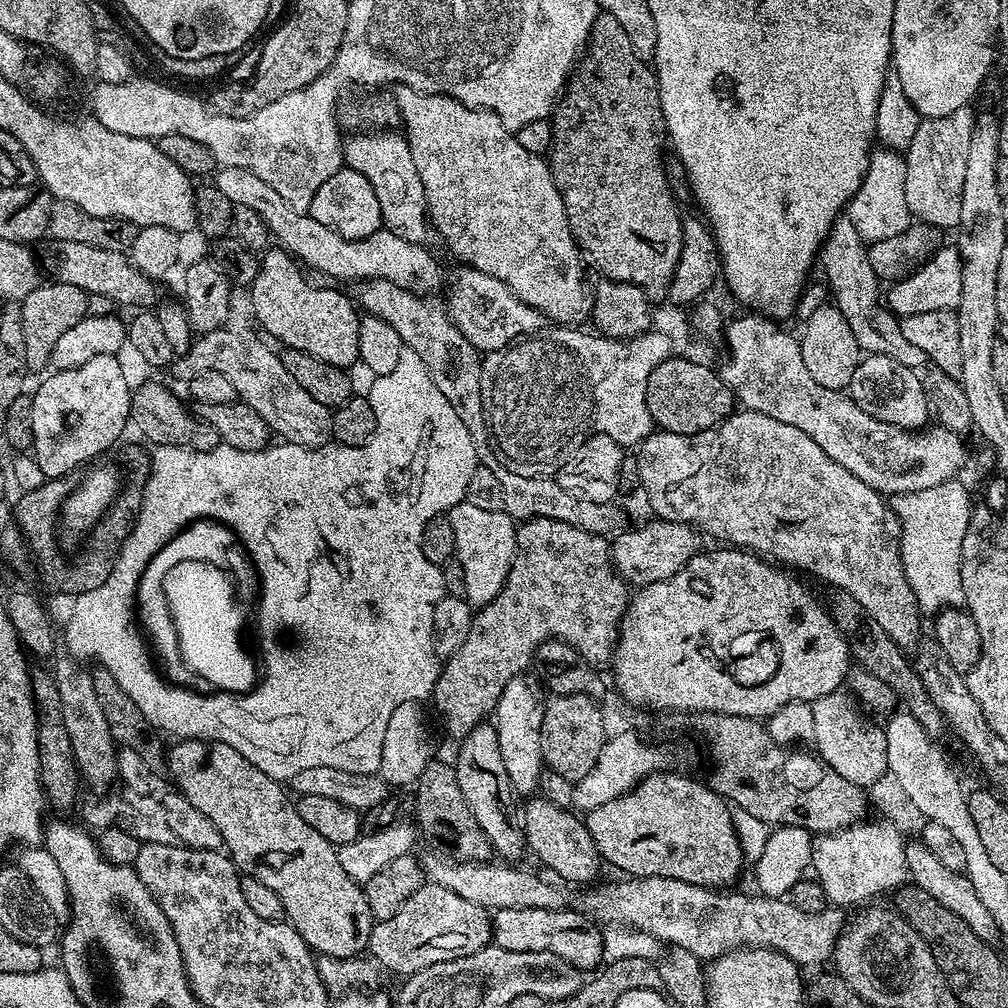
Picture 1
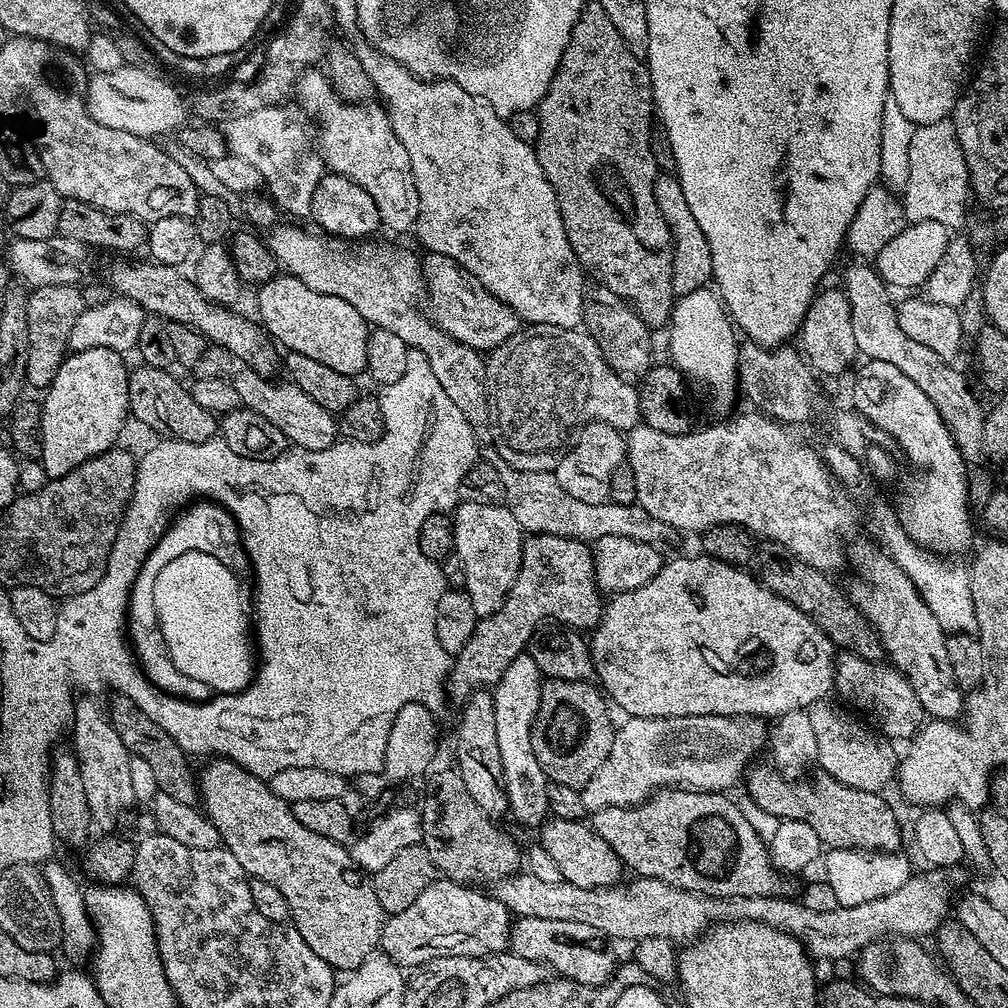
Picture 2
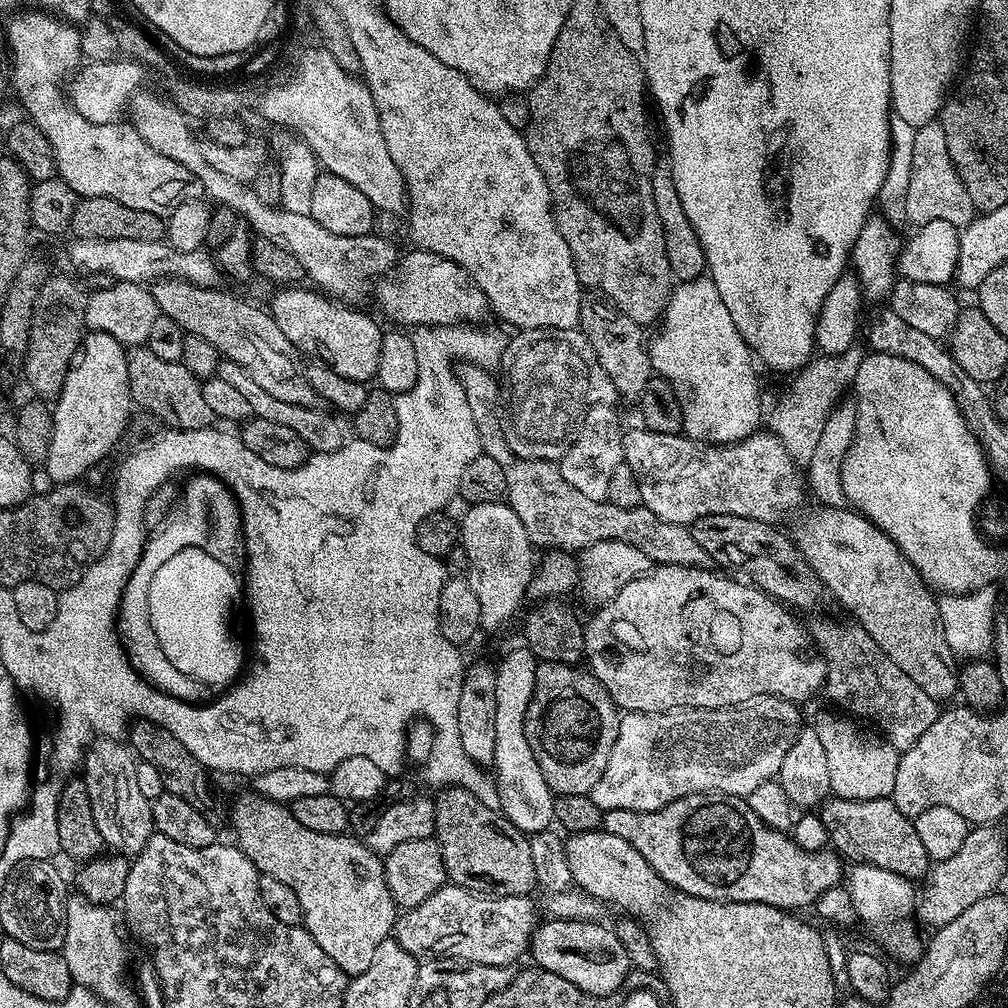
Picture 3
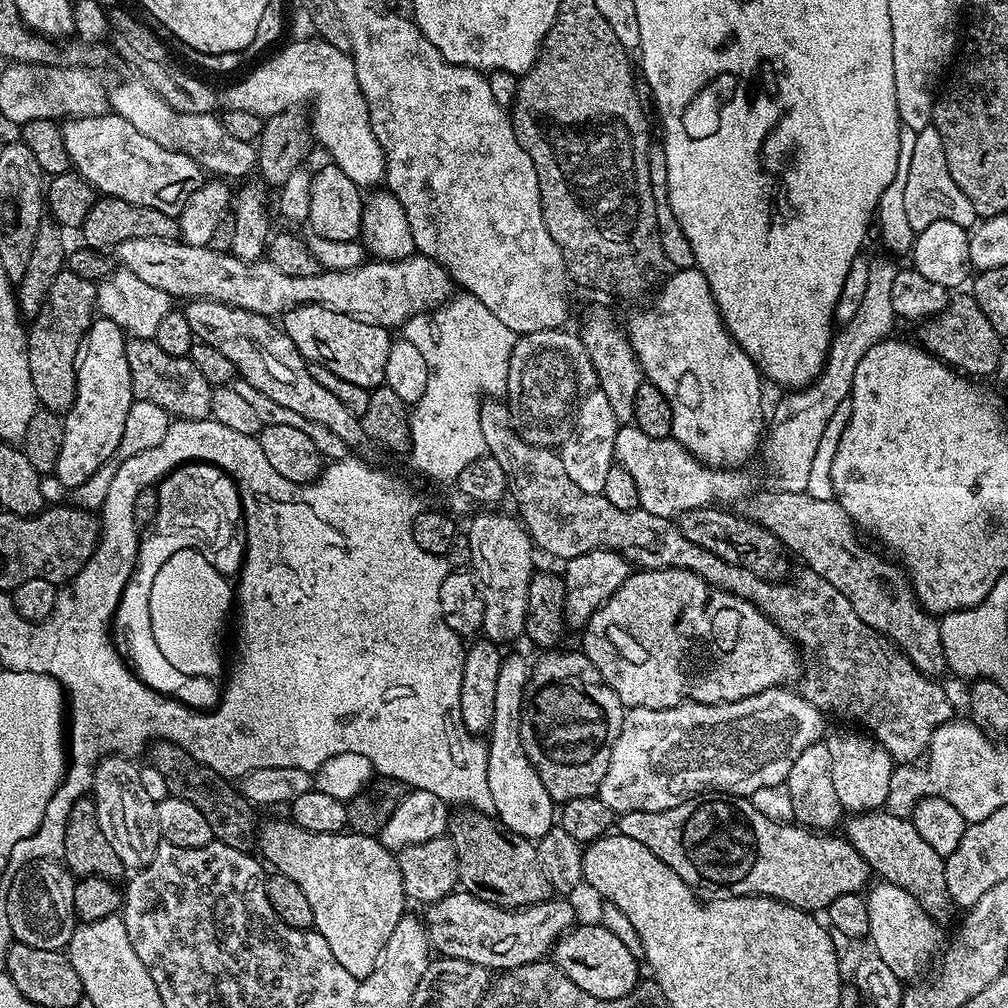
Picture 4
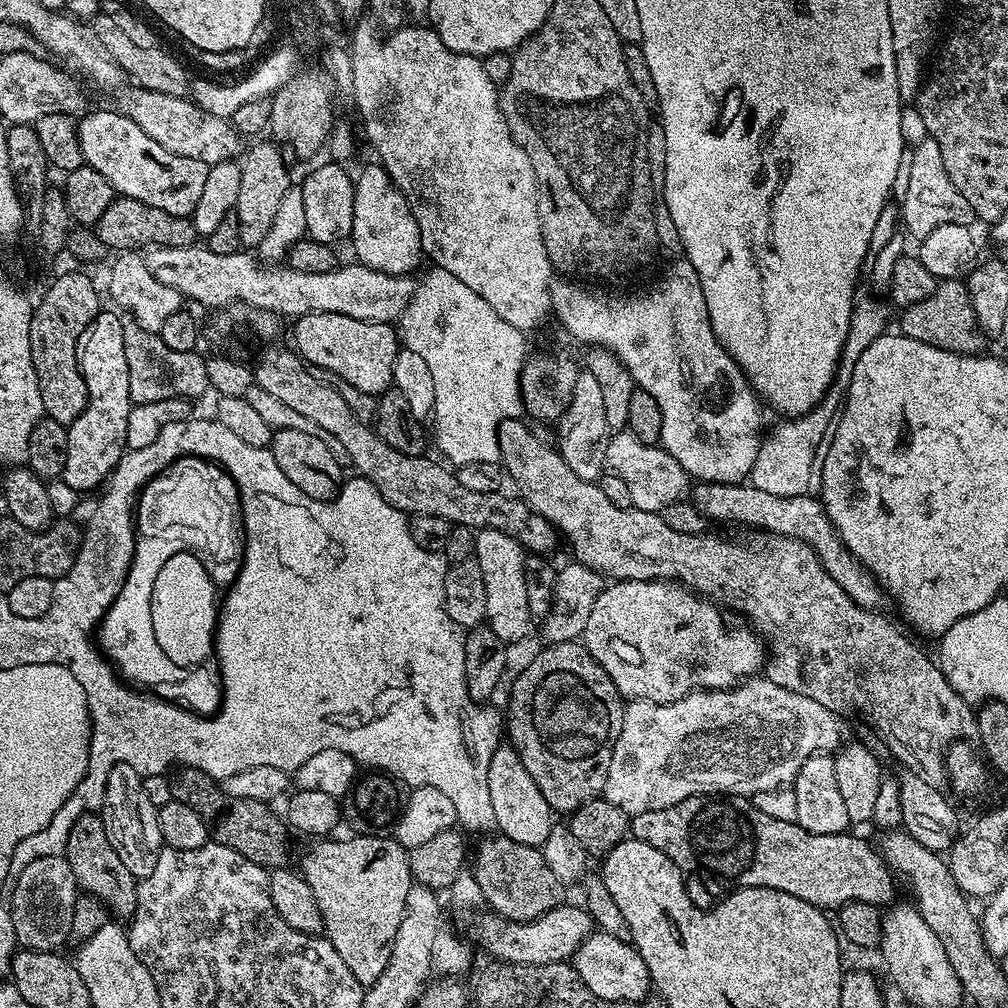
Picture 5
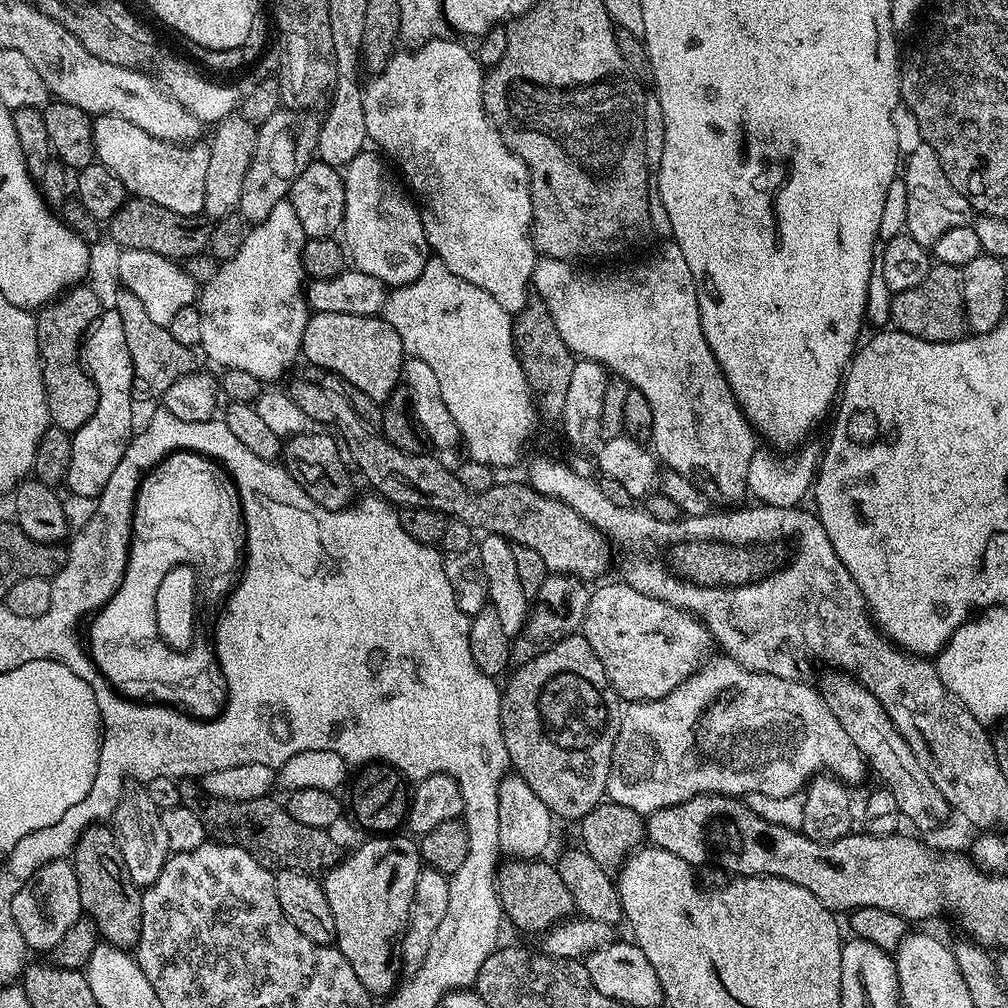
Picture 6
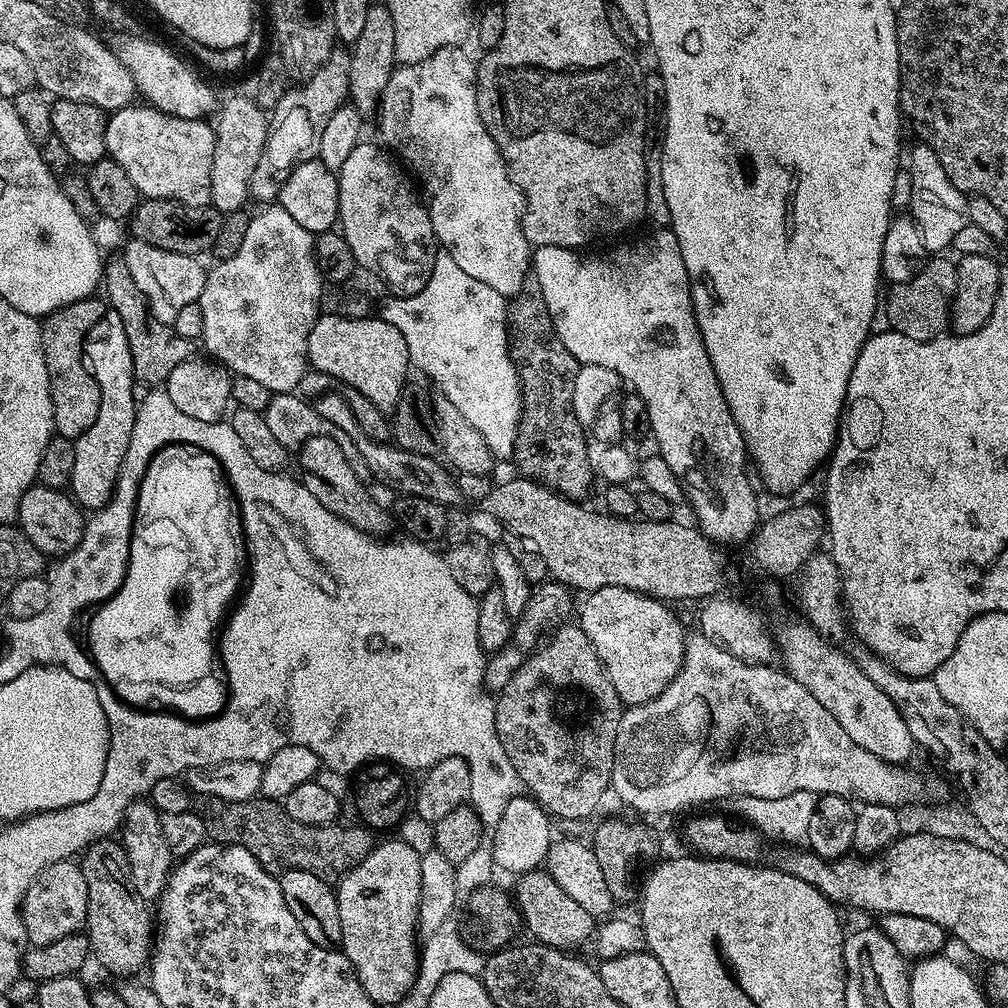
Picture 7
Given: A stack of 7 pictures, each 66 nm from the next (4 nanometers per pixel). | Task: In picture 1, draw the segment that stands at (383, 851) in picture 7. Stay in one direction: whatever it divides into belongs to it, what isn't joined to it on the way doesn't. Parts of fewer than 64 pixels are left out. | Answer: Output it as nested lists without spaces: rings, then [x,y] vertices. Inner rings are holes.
[[[177,739],[173,744],[176,745],[169,752],[167,749],[166,752],[166,768],[168,764],[168,772],[172,775],[173,782],[176,783],[173,784],[175,791],[185,796],[190,802],[190,806],[195,806],[201,814],[206,814],[206,818],[210,818],[210,822],[214,822],[214,826],[218,826],[218,834],[222,834],[222,842],[227,855],[232,857],[232,862],[237,869],[243,875],[258,878],[258,882],[270,886],[270,890],[274,890],[274,894],[278,894],[278,898],[282,898],[282,906],[284,907],[287,923],[295,928],[296,933],[306,941],[313,953],[320,956],[329,956],[330,958],[342,958],[343,960],[359,957],[367,949],[368,939],[372,933],[374,923],[370,902],[366,898],[363,887],[357,884],[355,880],[352,880],[350,874],[346,874],[346,870],[342,870],[339,851],[333,844],[326,842],[326,838],[322,838],[322,834],[318,834],[302,819],[302,814],[298,814],[295,803],[291,799],[288,801],[289,793],[286,791],[285,785],[281,781],[262,774],[262,770],[258,770],[258,766],[254,766],[254,762],[246,762],[246,758],[242,758],[242,754],[238,754],[238,750],[234,750],[234,746],[226,746],[226,742]]]

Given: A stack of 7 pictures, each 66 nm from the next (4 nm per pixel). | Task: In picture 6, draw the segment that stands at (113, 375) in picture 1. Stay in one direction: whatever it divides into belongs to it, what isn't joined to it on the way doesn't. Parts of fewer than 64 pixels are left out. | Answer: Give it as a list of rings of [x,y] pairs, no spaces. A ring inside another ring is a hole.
[[[106,309],[88,328],[82,345],[82,363],[98,390],[98,410],[94,410],[90,422],[77,432],[71,433],[70,470],[66,488],[76,496],[99,496],[102,486],[106,486],[110,474],[122,462],[126,446],[132,440],[132,383],[134,370],[130,350],[126,350],[126,334],[122,331],[122,318],[115,309]]]

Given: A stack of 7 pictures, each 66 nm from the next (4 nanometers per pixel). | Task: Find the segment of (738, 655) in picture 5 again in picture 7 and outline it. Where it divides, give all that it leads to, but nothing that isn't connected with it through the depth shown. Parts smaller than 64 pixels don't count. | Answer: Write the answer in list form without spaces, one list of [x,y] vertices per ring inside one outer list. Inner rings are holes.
[[[618,586],[599,588],[583,599],[584,605],[578,608],[578,627],[590,638],[621,705],[645,704],[658,698],[684,664],[686,631],[668,609],[671,607],[654,596]]]

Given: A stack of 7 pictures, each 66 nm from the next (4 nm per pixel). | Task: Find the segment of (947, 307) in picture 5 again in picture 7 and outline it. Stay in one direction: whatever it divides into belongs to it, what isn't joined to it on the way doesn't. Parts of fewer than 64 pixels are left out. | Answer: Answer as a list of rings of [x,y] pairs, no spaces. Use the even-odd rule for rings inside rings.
[[[944,254],[936,255],[924,261],[922,270],[918,270],[914,278],[891,285],[882,304],[889,314],[891,331],[897,336],[904,336],[908,341],[934,340],[950,324],[952,300],[956,296],[956,264],[948,261]]]

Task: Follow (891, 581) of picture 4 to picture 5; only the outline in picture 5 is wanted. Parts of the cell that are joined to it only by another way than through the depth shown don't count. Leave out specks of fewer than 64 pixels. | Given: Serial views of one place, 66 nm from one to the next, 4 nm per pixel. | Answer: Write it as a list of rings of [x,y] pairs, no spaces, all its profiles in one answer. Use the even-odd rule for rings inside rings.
[[[696,482],[690,488],[690,502],[709,521],[733,520],[736,524],[750,524],[752,528],[774,532],[779,536],[792,536],[809,544],[816,556],[824,563],[824,569],[858,605],[877,609],[882,598],[883,589],[871,572],[865,570],[854,558],[852,551],[842,542],[836,533],[824,505],[815,495],[805,494],[794,498],[778,498],[776,494],[766,494],[750,482],[742,484],[705,484]]]

